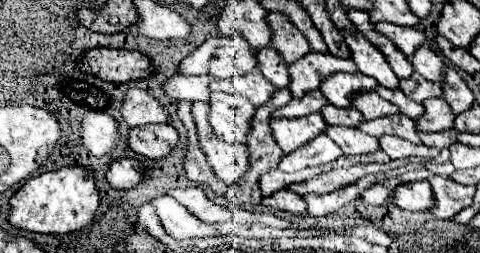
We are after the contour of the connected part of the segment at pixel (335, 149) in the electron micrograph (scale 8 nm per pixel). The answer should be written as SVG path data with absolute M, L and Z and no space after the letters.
M317 136L317 140L311 140L305 144L305 148L297 148L297 152L285 154L285 160L281 160L279 168L283 172L297 172L307 166L329 164L339 156L343 156L343 152L333 140L329 140L329 136Z

